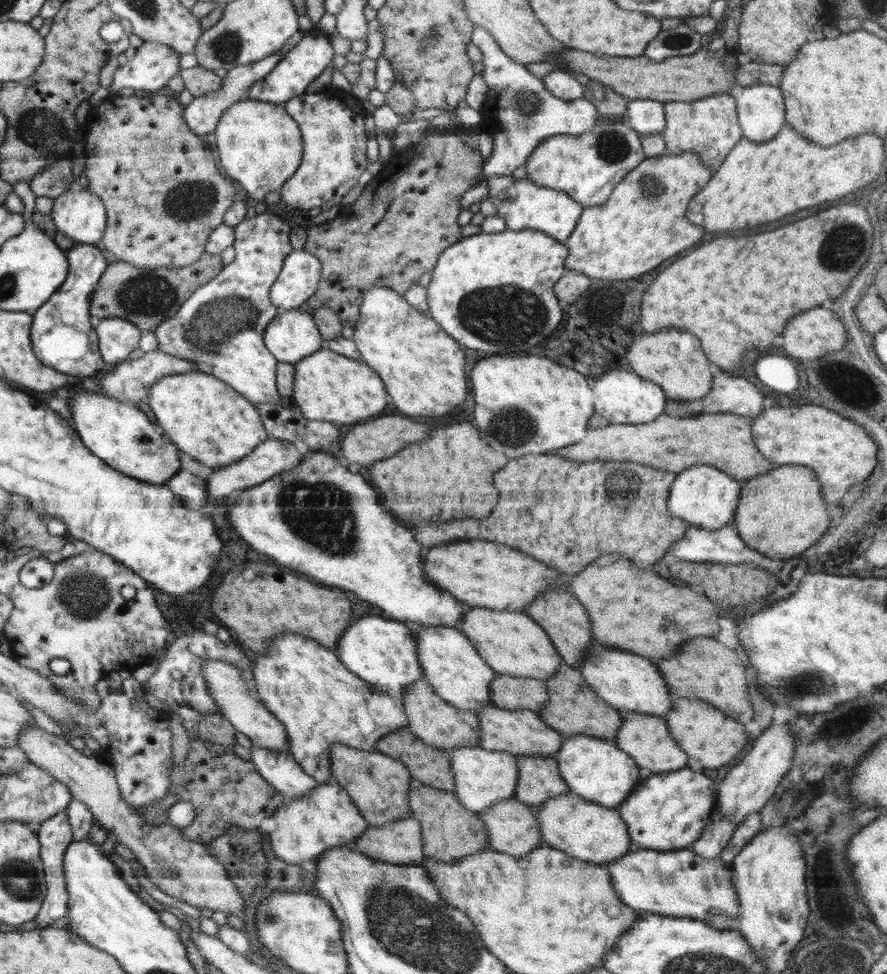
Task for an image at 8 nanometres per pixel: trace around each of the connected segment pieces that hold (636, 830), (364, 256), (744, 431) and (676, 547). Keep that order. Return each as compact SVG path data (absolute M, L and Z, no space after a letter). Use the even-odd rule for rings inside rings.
M690 767L669 773L645 773L628 799L617 809L626 823L632 845L671 851L687 848L696 842L714 816L717 787L713 774L694 772Z
M454 134L430 135L423 137L418 143L409 143L406 147L401 148L395 154L391 155L391 158L386 162L379 174L373 177L372 181L366 185L363 189L361 196L354 202L344 206L340 214L334 216L333 220L327 223L320 223L310 227L307 231L307 241L304 243L303 249L306 252L310 252L314 256L318 257L321 262L321 279L318 285L318 290L307 300L308 306L311 308L308 310L311 314L314 310L319 308L328 308L334 311L338 316L341 324L348 328L354 328L357 325L359 318L359 308L361 307L363 296L371 288L383 286L394 289L398 294L403 295L409 288L418 284L420 276L422 274L430 273L431 270L437 265L439 256L450 245L460 241L462 236L461 226L458 224L458 217L461 213L461 200L467 190L474 187L480 180L477 177L480 173L483 173L483 159L480 156L478 149L469 147L464 143L460 137Z
M662 413L652 422L642 424L614 424L589 429L588 436L574 446L554 450L554 454L576 460L628 460L678 474L697 464L718 467L739 482L770 472L778 465L768 460L753 441L753 417L731 413L700 414L692 418L668 416Z
M730 523L724 525L724 527L718 530L708 530L702 527L688 526L686 533L678 542L670 545L670 549L666 551L666 554L672 556L678 556L680 560L691 561L694 563L722 563L722 564L742 564L747 562L748 564L755 564L759 566L762 570L767 570L772 574L778 576L780 574L783 561L778 561L775 559L768 558L748 548L741 537L737 534L735 526Z

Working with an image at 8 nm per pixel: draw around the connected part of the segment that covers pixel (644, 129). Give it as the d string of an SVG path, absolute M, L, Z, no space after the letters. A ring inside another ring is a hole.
M651 99L629 100L625 114L630 128L644 134L662 132L665 129L666 117L664 103Z

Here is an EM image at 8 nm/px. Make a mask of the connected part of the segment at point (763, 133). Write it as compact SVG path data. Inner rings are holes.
M755 84L734 93L743 137L752 142L772 140L785 123L785 104L779 87Z

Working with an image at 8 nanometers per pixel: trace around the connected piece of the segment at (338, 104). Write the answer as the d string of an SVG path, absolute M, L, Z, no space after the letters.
M339 91L335 93L331 93L330 96L325 92L322 93L312 93L312 94L301 94L300 96L296 96L294 99L287 101L285 104L286 113L298 123L299 129L301 130L301 137L303 140L303 155L300 166L296 169L296 173L282 185L281 189L281 199L284 200L286 204L293 206L294 208L310 210L311 208L316 208L316 206L322 206L326 201L332 199L338 199L339 195L350 191L350 189L354 188L358 185L359 177L362 173L365 172L365 168L367 165L367 137L366 133L364 132L364 119L366 116L366 111L358 106L358 101L355 101L351 98L350 94L346 91Z

